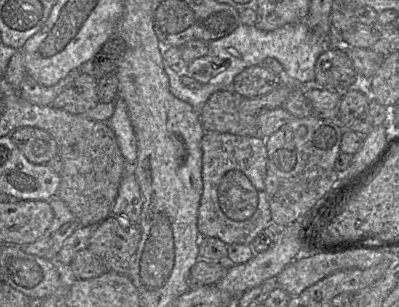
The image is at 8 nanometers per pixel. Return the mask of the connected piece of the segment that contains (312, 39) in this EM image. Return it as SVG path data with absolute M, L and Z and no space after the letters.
M306 21L286 24L272 31L263 31L254 25L240 24L231 34L208 44L208 54L225 61L226 69L198 90L191 90L182 84L183 66L177 69L164 63L172 94L190 104L199 115L211 95L226 88L232 89L233 79L236 75L247 67L260 65L266 58L276 59L283 66L286 77L296 80L302 85L313 85L315 63L319 55L326 49L325 35L316 34Z

